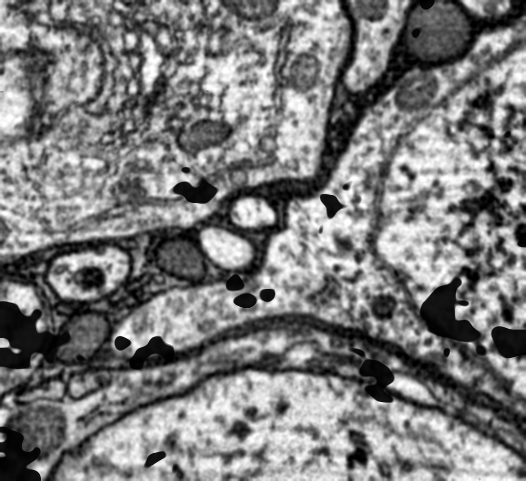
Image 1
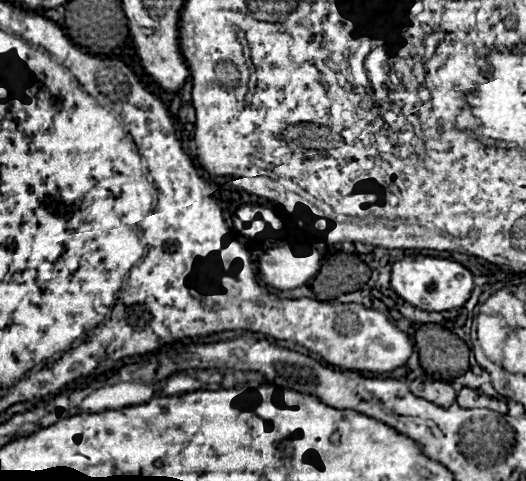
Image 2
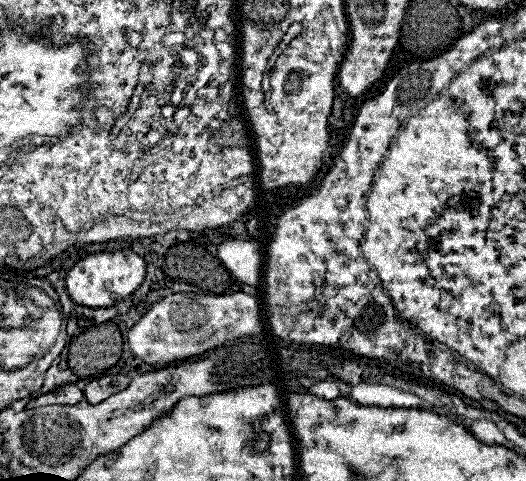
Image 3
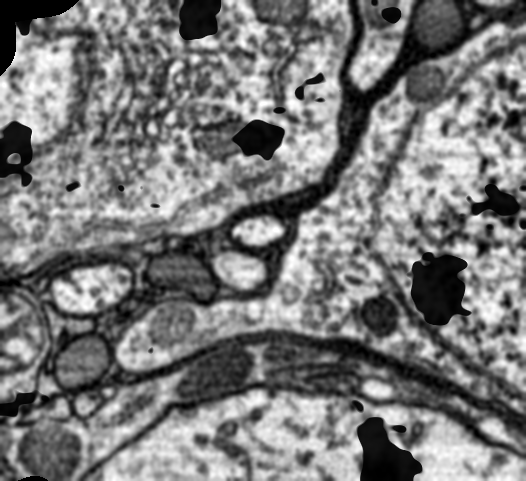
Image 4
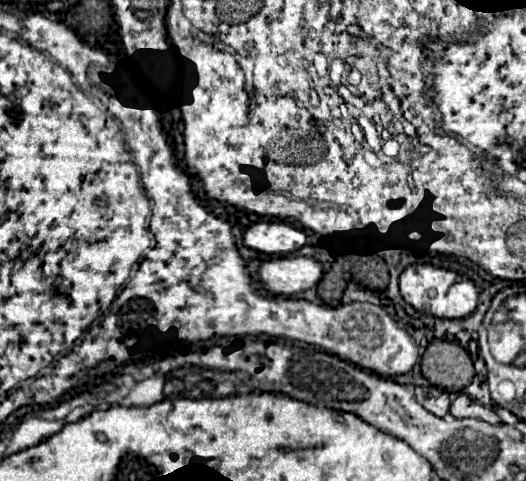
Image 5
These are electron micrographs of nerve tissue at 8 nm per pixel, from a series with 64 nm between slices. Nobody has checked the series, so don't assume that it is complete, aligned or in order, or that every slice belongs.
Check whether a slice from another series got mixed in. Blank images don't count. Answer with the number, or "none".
none

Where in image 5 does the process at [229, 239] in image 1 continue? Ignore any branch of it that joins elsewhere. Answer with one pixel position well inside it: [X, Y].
[286, 276]

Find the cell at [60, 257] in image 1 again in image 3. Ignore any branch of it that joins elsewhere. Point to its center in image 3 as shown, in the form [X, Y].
[105, 280]

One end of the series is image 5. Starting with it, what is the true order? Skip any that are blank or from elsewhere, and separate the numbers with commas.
5, 4, 3, 2, 1

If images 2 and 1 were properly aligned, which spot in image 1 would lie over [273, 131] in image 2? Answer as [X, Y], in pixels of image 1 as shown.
[252, 133]

